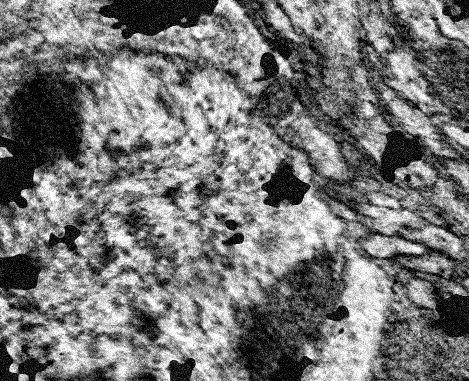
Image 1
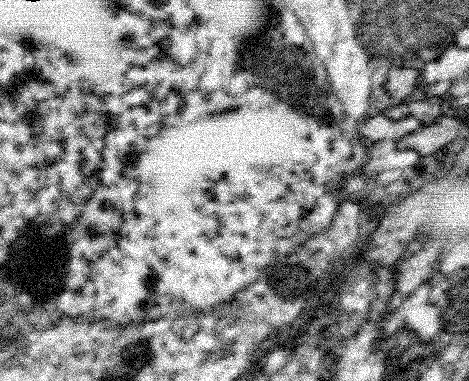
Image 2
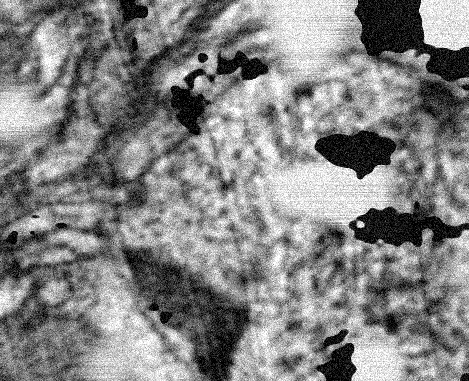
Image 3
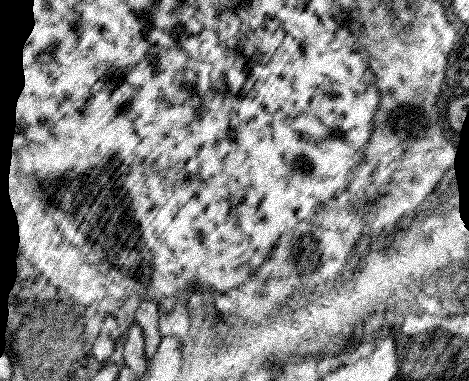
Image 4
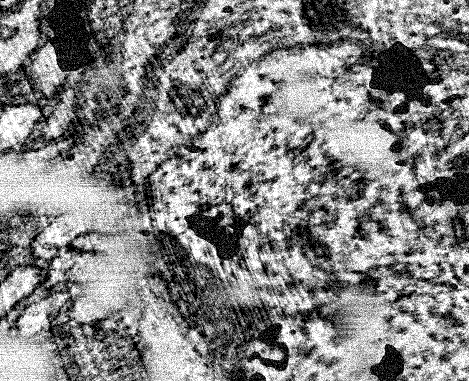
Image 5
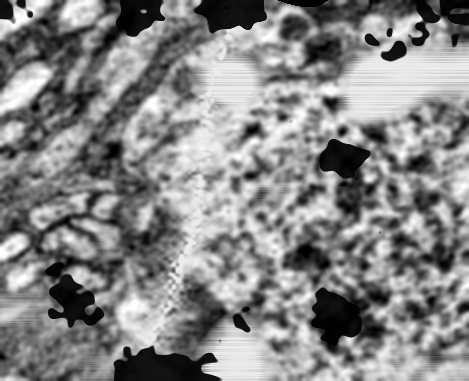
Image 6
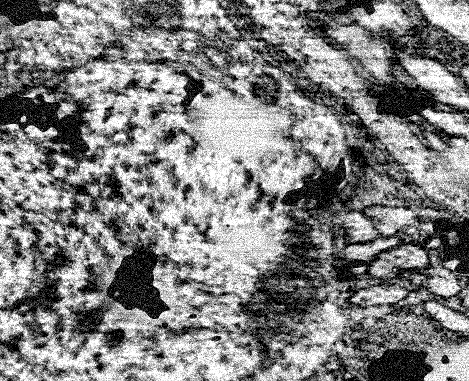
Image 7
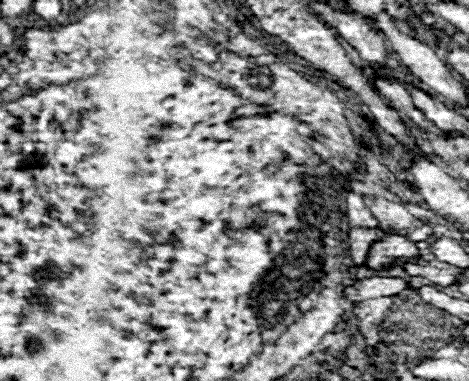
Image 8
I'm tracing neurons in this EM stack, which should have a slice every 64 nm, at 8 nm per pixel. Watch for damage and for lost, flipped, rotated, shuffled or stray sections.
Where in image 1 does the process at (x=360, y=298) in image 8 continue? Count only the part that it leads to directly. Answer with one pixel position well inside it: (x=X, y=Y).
(x=422, y=293)

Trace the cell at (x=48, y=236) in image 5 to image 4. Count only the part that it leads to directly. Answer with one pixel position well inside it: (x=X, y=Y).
(x=168, y=358)

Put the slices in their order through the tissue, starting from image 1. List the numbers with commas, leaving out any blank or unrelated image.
1, 2, 3, 4, 5, 6, 7, 8

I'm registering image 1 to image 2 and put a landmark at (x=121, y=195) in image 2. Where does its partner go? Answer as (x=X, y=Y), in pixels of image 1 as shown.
(x=136, y=184)

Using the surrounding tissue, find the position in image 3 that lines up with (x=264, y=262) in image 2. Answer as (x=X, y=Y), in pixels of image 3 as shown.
(x=206, y=122)

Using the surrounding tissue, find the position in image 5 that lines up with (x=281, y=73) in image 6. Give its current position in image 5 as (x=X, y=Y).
(x=278, y=43)

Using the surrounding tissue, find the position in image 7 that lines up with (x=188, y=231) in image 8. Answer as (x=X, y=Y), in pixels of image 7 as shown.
(x=192, y=257)

